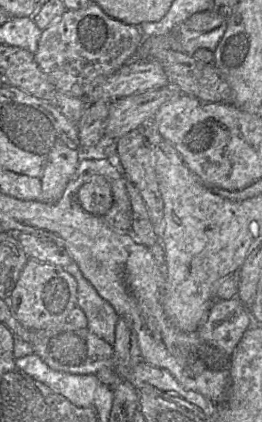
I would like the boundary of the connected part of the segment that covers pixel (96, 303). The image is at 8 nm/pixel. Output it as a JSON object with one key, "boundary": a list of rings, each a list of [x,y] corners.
{"boundary":[[[75,262],[65,266],[64,269],[76,279],[76,306],[84,311],[88,330],[109,344],[113,344],[115,328],[119,318],[115,309],[98,294]]]}

